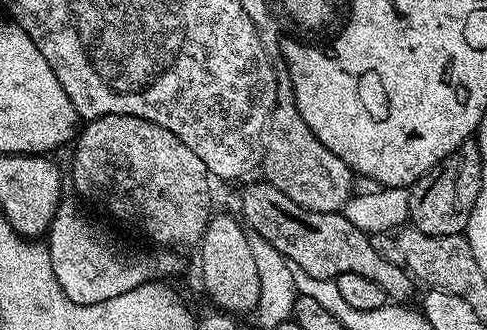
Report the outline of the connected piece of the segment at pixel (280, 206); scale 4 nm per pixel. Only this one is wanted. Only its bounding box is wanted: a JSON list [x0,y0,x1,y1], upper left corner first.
[239,180,412,299]

